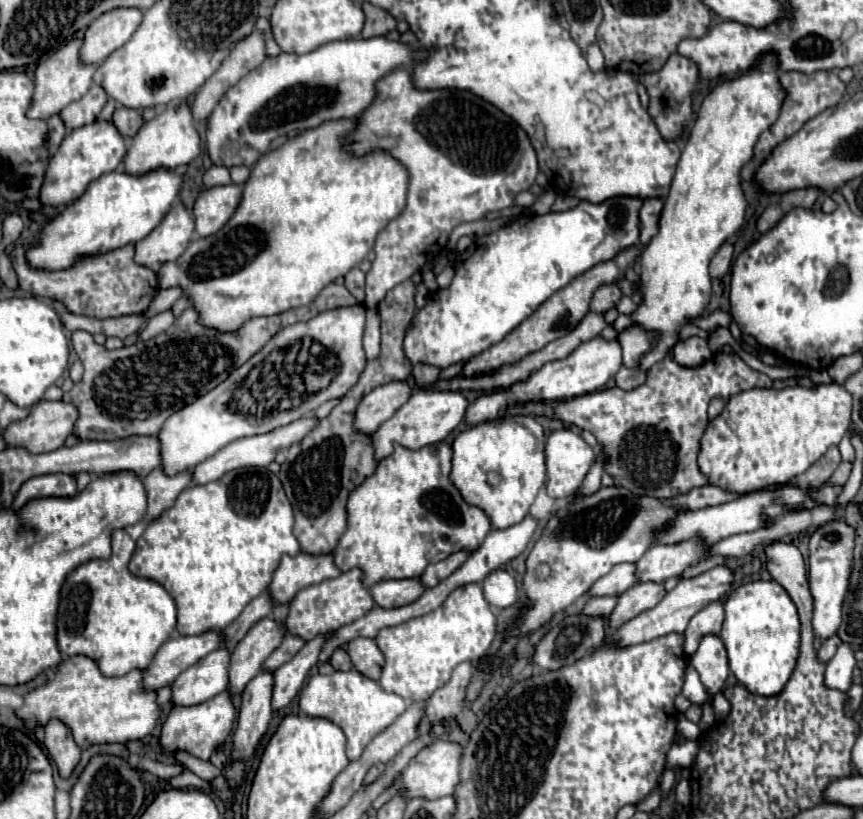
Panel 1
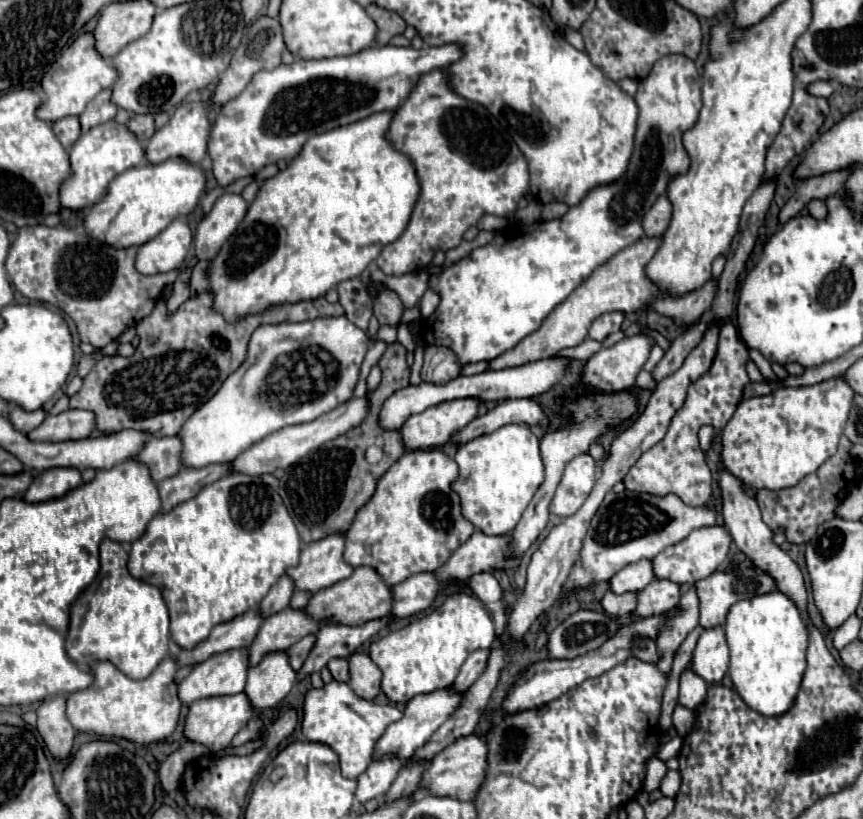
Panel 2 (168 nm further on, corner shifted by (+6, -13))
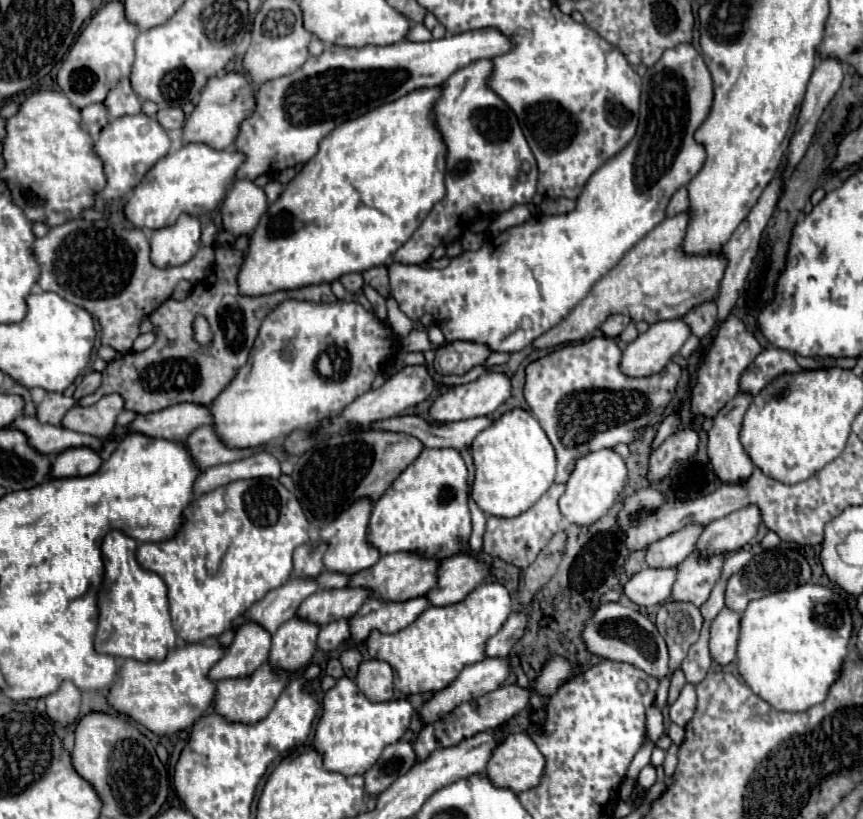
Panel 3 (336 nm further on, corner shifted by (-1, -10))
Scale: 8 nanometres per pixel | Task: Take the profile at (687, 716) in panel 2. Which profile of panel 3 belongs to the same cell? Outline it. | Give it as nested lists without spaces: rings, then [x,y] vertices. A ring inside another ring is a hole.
[[[685,684],[675,704],[669,706],[669,716],[671,722],[675,722],[677,726],[685,726],[693,718],[693,714],[695,714],[695,688],[691,684]]]

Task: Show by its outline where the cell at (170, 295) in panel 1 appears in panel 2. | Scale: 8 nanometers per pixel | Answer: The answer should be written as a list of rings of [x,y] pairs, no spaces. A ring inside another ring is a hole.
[[[224,193],[216,199],[210,215],[206,215],[196,229],[196,257],[198,259],[214,259],[224,245],[224,241],[236,231],[240,221],[244,219],[248,203],[242,195]]]

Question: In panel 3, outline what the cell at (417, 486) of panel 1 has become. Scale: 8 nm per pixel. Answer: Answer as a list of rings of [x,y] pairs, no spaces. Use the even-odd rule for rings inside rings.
[[[425,448],[373,506],[367,544],[379,550],[379,554],[413,552],[443,554],[443,558],[451,558],[467,552],[467,542],[471,536],[467,478],[467,466],[457,450]]]

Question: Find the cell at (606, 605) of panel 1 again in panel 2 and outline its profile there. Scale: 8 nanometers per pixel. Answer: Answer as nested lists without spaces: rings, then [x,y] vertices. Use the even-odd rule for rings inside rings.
[[[608,591],[602,599],[602,607],[606,613],[610,613],[614,617],[626,617],[626,615],[634,613],[638,595],[640,595],[640,591],[630,591],[630,593],[622,593],[622,595]]]

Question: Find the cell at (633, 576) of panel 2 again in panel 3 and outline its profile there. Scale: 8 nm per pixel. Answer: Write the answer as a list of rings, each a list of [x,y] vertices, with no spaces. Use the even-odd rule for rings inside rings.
[[[689,524],[683,530],[653,542],[645,552],[645,566],[659,568],[659,566],[677,566],[681,564],[695,548],[695,542],[701,534],[701,526]]]

